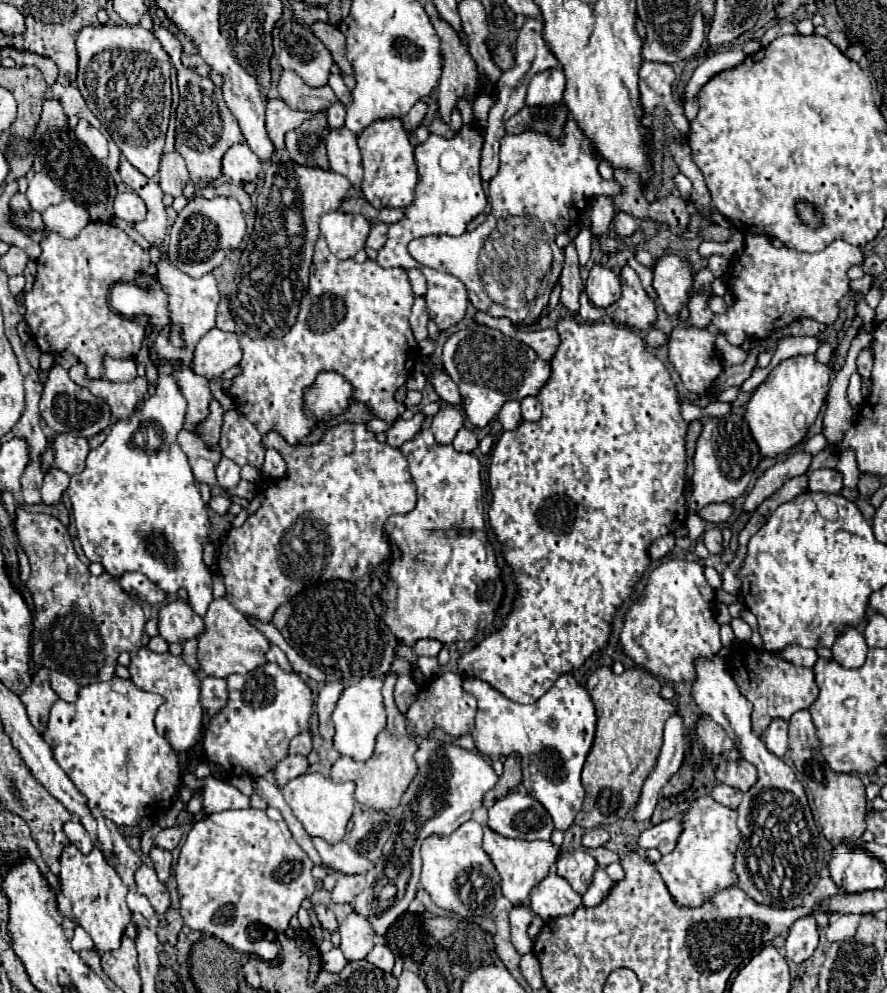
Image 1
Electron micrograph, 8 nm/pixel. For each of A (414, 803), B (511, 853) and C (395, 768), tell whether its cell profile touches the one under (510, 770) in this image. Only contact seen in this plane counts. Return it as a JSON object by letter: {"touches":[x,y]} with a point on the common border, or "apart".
{"A":{"touches":[489,789]},"B":"apart","C":"apart"}

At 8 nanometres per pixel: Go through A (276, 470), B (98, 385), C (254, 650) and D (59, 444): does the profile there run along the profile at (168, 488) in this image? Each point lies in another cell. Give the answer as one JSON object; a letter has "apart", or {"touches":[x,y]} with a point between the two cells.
{"A":"apart","B":{"touches":[133,412]},"C":{"touches":[207,607]},"D":{"touches":[84,464]}}

